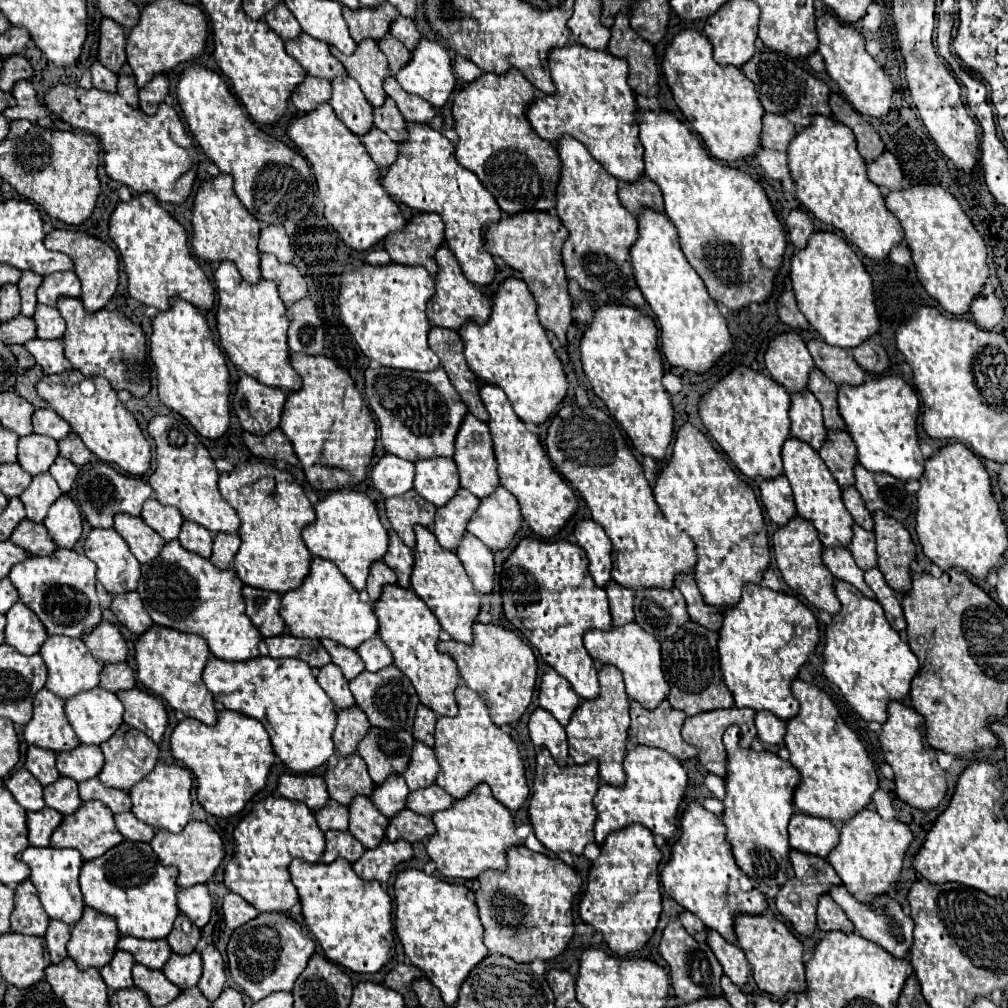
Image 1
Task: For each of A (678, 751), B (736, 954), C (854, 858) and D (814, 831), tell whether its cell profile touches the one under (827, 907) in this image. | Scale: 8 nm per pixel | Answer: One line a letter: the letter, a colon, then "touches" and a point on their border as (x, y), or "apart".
A: apart
B: apart
C: apart
D: apart

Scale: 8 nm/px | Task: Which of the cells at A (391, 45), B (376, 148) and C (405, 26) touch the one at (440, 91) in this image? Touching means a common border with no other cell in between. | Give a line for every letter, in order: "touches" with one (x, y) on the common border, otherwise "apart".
A: touches (405, 65)
B: apart
C: touches (416, 44)

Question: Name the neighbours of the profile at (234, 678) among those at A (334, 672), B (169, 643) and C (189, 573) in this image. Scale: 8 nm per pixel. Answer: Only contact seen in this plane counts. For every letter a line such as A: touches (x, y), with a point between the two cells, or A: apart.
A: touches (325, 691)
B: touches (206, 685)
C: touches (234, 661)

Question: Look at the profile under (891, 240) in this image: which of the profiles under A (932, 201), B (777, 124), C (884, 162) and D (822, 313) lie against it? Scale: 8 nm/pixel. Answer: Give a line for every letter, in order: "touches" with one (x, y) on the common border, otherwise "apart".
A: touches (895, 217)
B: touches (791, 140)
C: touches (871, 180)
D: touches (847, 241)

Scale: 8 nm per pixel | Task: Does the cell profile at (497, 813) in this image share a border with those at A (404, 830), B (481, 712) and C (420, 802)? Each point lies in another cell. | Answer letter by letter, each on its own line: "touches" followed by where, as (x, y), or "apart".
A: touches (435, 829)
B: touches (492, 794)
C: touches (444, 810)

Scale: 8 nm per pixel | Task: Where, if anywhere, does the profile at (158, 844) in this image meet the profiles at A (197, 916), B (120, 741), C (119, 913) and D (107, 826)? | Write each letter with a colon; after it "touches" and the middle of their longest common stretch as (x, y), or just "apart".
A: touches (193, 885)
B: apart
C: touches (166, 865)
D: apart

